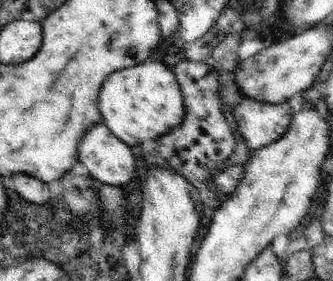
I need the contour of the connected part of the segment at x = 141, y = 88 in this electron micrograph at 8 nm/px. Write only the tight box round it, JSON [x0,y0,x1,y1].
[98,58,186,147]

